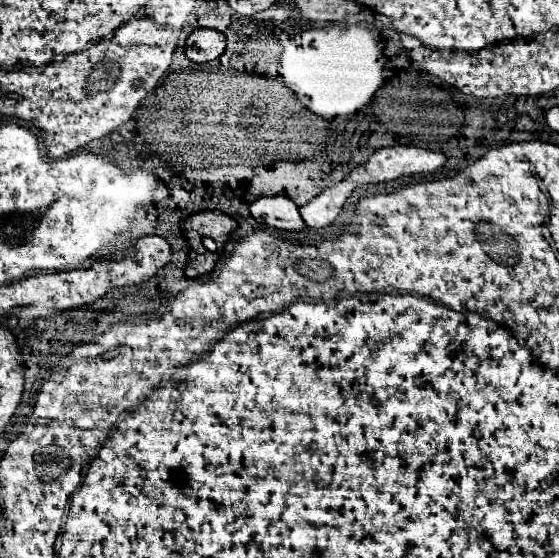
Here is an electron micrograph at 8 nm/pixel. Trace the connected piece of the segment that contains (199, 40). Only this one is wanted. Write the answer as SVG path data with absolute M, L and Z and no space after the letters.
M199 27L187 37L185 55L195 63L207 63L217 59L225 51L225 35L217 29Z

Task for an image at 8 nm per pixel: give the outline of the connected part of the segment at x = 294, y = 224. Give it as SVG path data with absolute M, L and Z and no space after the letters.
M283 195L261 197L249 205L249 211L259 223L265 223L269 227L285 231L301 231L305 227L299 207L289 197Z

